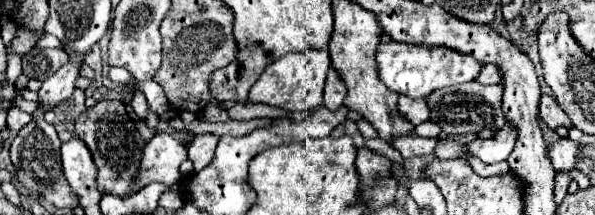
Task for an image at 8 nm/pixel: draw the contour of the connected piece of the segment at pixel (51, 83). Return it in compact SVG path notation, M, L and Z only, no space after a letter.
M69 62L67 66L59 68L57 74L53 74L47 82L43 82L39 90L39 104L37 110L31 114L33 120L41 120L45 112L53 110L57 104L71 98L75 90L75 80L79 76L79 62Z

